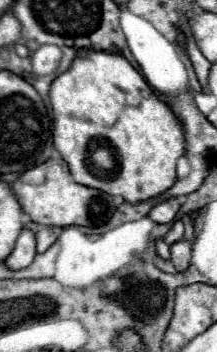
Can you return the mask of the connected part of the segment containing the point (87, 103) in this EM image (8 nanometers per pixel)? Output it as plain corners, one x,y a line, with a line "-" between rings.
89,50
79,52
77,58
73,60
71,68
53,80
49,96
51,96
51,106
53,106
53,112
55,112
55,120
53,120
53,144
55,144
57,152
61,154
61,158
67,162
73,180
77,180
79,184
85,184
89,188
97,188
101,192
109,192
111,196
121,196
129,204
137,204
137,202
145,202
145,200
157,198
159,194
163,194
167,188
171,188
175,184
175,180
177,180
175,166
177,166
177,160
185,154
185,138
183,138
181,126
179,126
177,118
173,116
173,112
169,110
169,106
163,104
155,96
155,92
145,82
145,78
123,56
119,56
119,54
105,54
105,52
89,52

